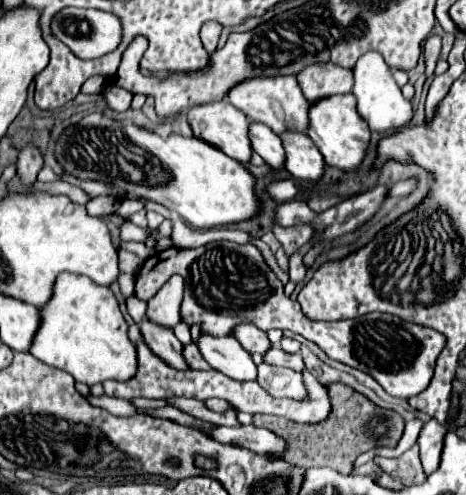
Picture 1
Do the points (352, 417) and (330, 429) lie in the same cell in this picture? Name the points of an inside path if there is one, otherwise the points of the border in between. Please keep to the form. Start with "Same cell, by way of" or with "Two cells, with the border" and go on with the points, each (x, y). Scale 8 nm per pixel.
Same cell, by way of (342, 423)

